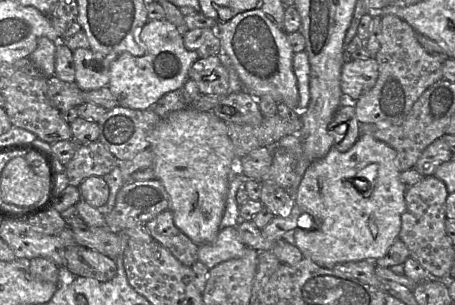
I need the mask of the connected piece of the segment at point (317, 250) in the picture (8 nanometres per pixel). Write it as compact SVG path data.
M361 135L353 147L341 153L334 147L319 160L311 162L294 193L294 203L303 214L309 214L316 222L316 229L297 228L289 241L316 265L333 269L336 264L376 260L387 254L390 246L399 238L401 216L406 210L405 192L400 182L396 151L370 135Z

